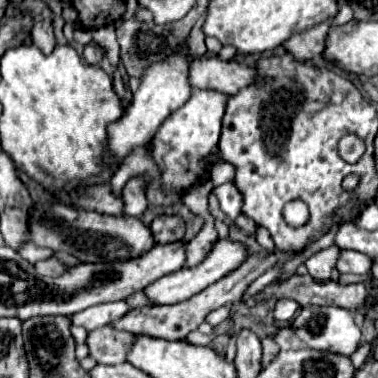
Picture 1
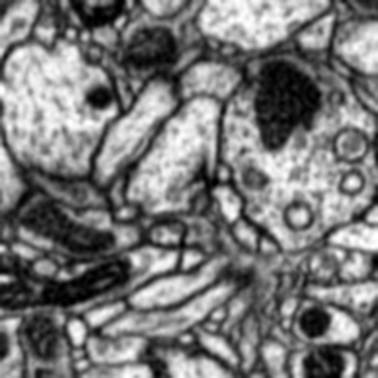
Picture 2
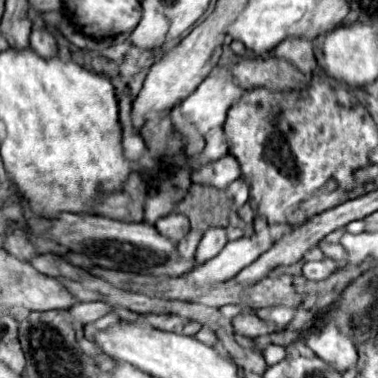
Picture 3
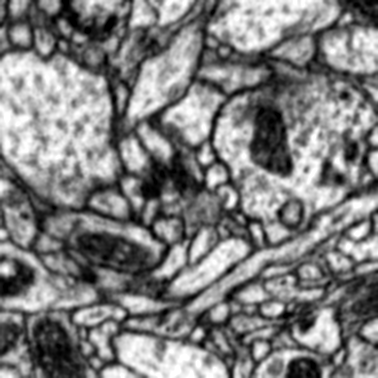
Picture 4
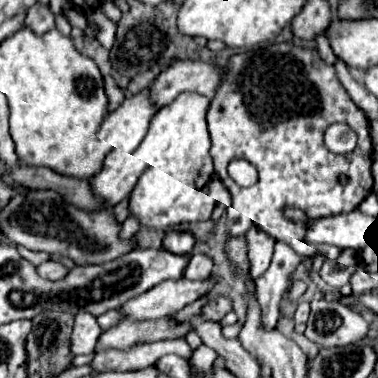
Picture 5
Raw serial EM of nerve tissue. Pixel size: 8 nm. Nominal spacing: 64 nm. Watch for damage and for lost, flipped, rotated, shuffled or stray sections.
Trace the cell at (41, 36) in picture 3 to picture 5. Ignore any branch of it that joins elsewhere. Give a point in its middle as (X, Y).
(40, 19)

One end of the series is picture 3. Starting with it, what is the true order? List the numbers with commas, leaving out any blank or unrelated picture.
3, 4, 1, 2, 5

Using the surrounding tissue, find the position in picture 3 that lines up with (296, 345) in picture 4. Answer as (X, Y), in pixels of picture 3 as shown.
(310, 353)

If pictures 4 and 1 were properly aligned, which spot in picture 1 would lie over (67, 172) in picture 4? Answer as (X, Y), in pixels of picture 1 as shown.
(72, 171)

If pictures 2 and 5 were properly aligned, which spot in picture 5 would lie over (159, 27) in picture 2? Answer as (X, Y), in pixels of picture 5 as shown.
(148, 23)

